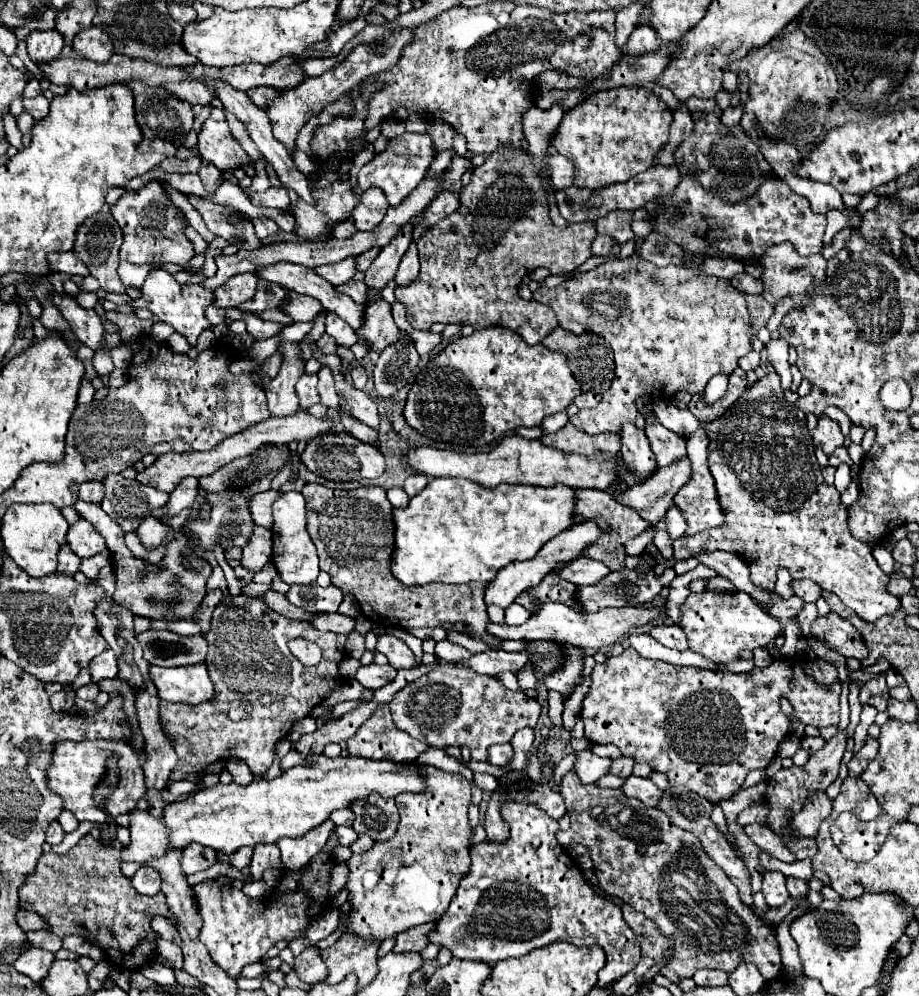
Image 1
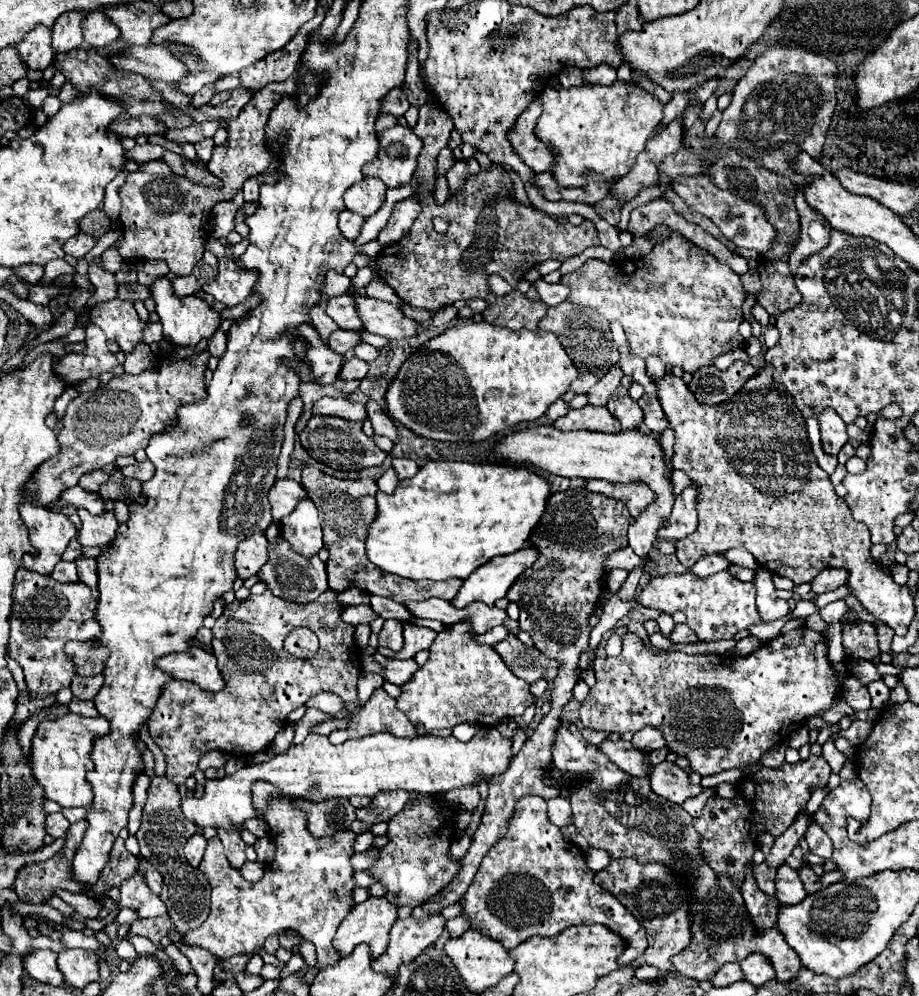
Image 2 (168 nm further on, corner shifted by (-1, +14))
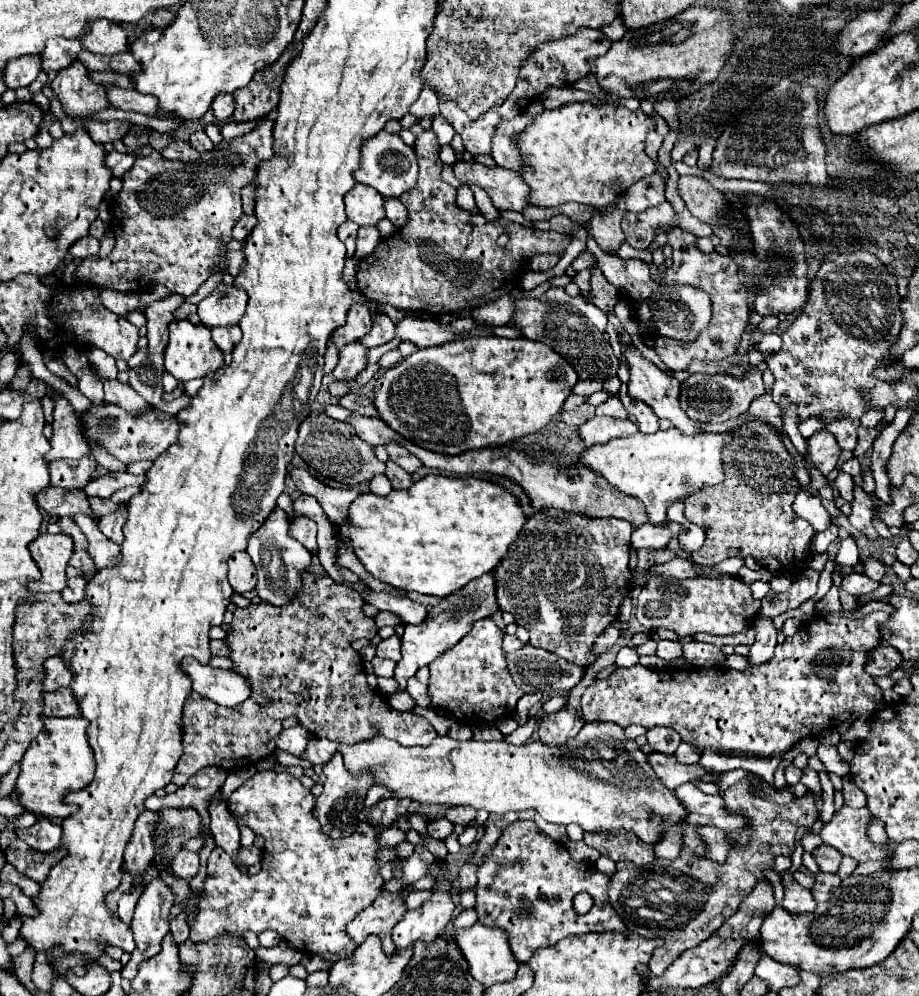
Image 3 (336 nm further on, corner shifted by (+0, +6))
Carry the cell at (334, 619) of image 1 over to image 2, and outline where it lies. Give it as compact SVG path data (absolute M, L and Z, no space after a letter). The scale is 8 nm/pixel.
M358 605L358 607L344 607L342 617L352 625L360 625L360 623L372 623L378 617L378 613L374 613L370 605Z

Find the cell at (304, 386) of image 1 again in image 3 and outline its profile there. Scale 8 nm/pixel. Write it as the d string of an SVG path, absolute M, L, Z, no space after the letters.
M359 343L345 345L339 351L339 363L331 371L331 377L337 379L337 381L339 379L355 379L357 373L361 369L365 369L365 365L367 365L367 349Z

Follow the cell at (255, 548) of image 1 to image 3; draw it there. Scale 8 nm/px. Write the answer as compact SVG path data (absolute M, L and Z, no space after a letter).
M247 551L235 553L229 561L229 583L235 593L245 593L255 589L255 565L251 561L251 555Z

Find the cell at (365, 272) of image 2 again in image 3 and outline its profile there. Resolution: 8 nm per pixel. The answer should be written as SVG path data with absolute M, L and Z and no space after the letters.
M353 303L347 313L347 323L343 327L339 327L331 339L335 341L337 349L341 349L343 345L353 343L353 341L361 339L363 335L367 335L369 329L371 329L371 311L367 309L367 305Z

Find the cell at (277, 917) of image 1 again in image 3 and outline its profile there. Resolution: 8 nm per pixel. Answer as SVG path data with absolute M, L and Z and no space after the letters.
M287 771L255 773L245 785L231 793L231 815L265 839L263 869L257 875L237 873L237 865L231 861L231 857L223 849L215 847L207 861L205 897L199 905L199 917L191 927L191 941L217 941L225 935L243 937L247 931L259 935L267 929L273 929L281 937L285 937L295 949L319 955L331 963L345 959L355 951L357 945L347 937L345 925L375 901L383 885L383 879L375 865L375 855L379 847L377 831L369 823L359 823L349 839L329 839L323 835L319 821L311 815L313 801L315 797L311 795L311 791L305 789L301 781L291 777Z

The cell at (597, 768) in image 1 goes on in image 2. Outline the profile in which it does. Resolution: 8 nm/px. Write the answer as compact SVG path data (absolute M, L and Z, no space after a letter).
M604 741L600 745L600 751L622 771L634 775L634 777L650 777L652 765L646 761L648 751L634 747L630 741Z

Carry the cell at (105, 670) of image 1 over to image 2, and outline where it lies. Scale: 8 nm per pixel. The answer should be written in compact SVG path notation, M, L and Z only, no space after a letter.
M70 641L66 645L66 655L72 659L78 675L90 677L100 673L100 661L104 661L108 651L96 649L90 641Z

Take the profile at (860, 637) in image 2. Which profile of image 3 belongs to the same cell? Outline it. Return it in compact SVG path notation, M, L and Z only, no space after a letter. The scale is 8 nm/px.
M879 645L879 649L873 649L867 655L867 673L871 677L885 677L891 675L901 663L899 651L891 645Z

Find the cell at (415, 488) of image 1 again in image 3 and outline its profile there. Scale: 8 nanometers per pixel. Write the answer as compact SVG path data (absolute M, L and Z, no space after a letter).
M387 461L387 471L385 471L385 475L387 475L387 479L391 481L393 489L405 489L405 487L411 487L411 483L413 483L411 475L409 475L405 469L397 467L393 461Z

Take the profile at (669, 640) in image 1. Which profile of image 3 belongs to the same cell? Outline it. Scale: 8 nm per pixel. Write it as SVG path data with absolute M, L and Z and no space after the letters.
M687 641L683 643L683 659L691 663L693 667L715 667L721 665L725 655L719 647L711 643L699 643L699 641Z

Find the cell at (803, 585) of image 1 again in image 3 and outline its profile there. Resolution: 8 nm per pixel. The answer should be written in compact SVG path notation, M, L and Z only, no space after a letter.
M849 573L847 577L843 577L843 581L839 585L839 589L847 591L847 593L851 593L855 597L861 595L861 593L869 593L869 591L873 591L877 587L879 587L877 581L865 577L865 575L859 575L859 573Z

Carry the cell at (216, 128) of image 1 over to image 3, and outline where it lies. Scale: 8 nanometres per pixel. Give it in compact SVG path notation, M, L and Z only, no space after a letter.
M217 95L213 105L211 105L213 113L233 113L233 95Z

